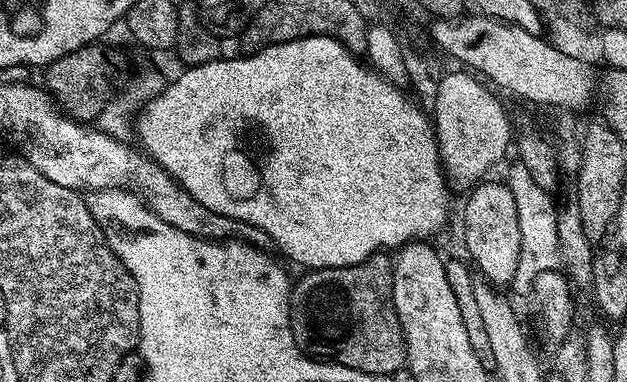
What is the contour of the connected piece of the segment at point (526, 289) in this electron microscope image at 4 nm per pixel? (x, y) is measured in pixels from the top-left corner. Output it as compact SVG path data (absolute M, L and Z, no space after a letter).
M513 162L506 176L508 187L514 193L514 203L518 205L518 229L522 233L522 253L518 253L518 269L514 273L510 287L518 294L527 296L532 289L532 283L542 273L555 271L560 267L560 246L558 245L557 204L552 204L553 196L542 189L530 177L526 165Z

